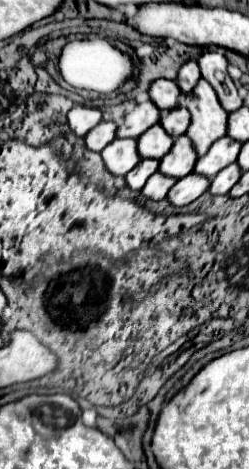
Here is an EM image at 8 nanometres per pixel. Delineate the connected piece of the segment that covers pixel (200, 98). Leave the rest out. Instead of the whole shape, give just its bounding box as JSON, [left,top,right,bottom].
[185,79,227,155]

